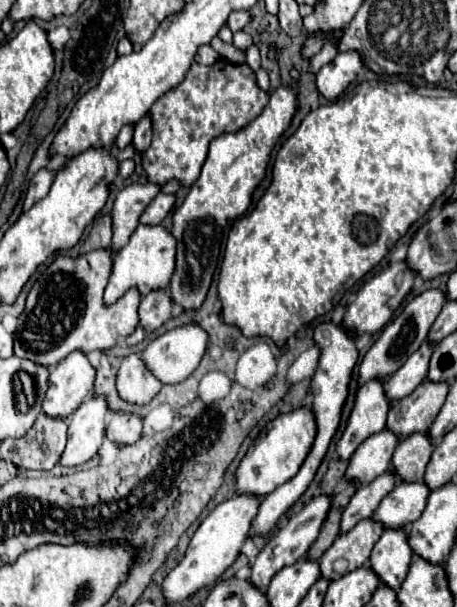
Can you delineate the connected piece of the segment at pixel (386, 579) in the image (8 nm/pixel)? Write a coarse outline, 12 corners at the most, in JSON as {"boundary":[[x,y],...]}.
{"boundary":[[387,527],[369,563],[385,585],[399,589],[413,549],[407,531]]}

